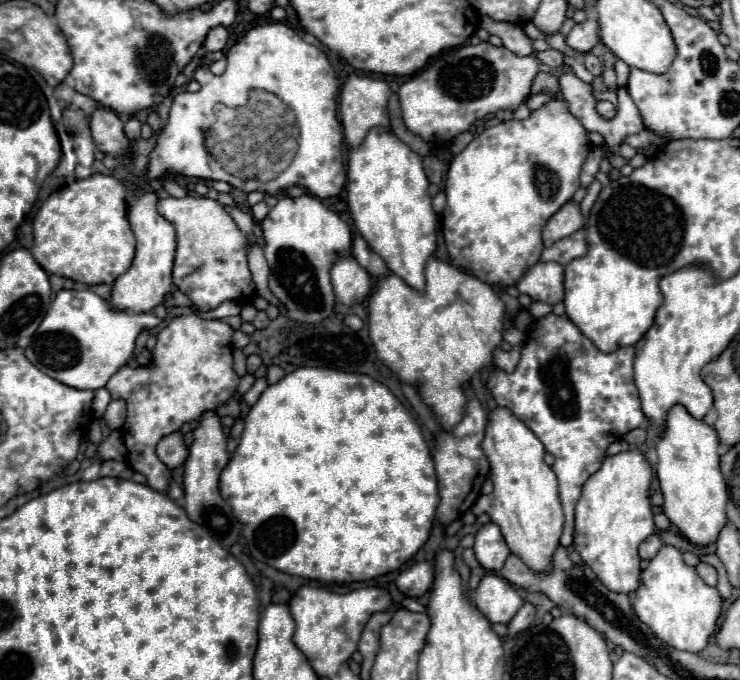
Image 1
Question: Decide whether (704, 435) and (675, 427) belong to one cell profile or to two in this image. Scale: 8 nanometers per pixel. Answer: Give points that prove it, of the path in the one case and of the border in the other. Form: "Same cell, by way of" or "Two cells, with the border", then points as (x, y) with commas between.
Same cell, by way of (690, 437)

